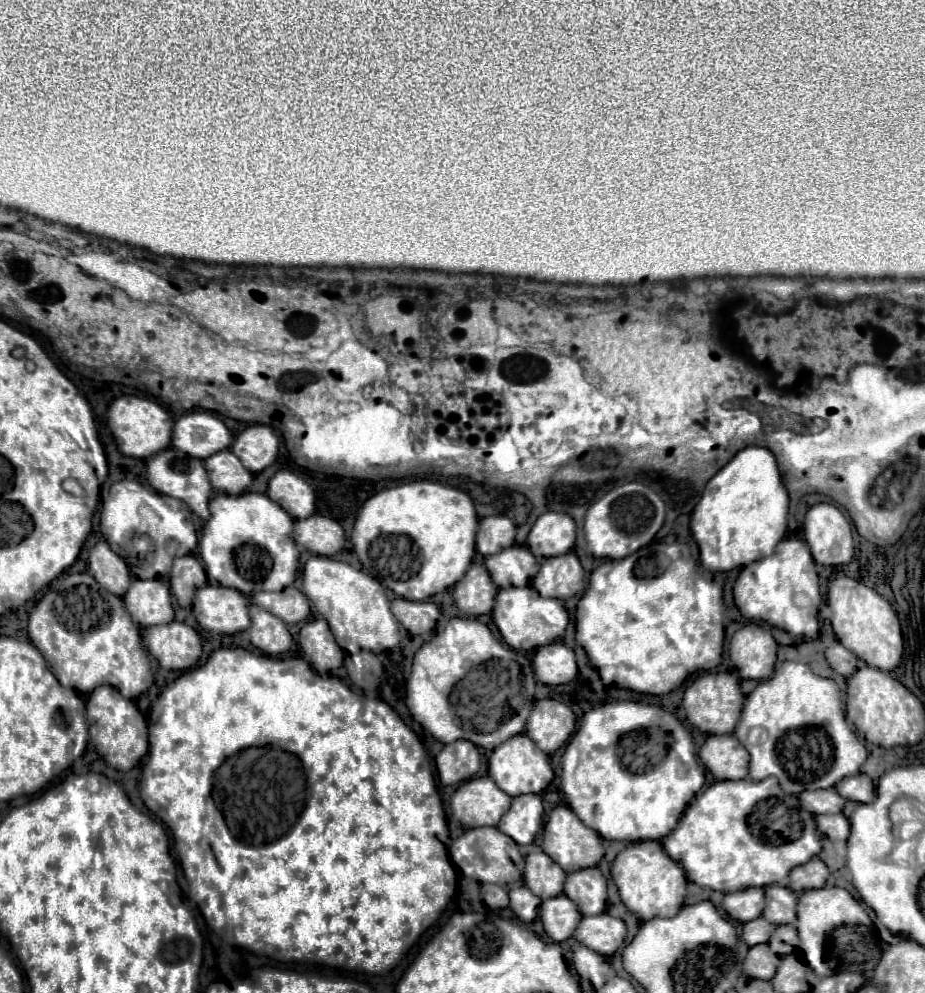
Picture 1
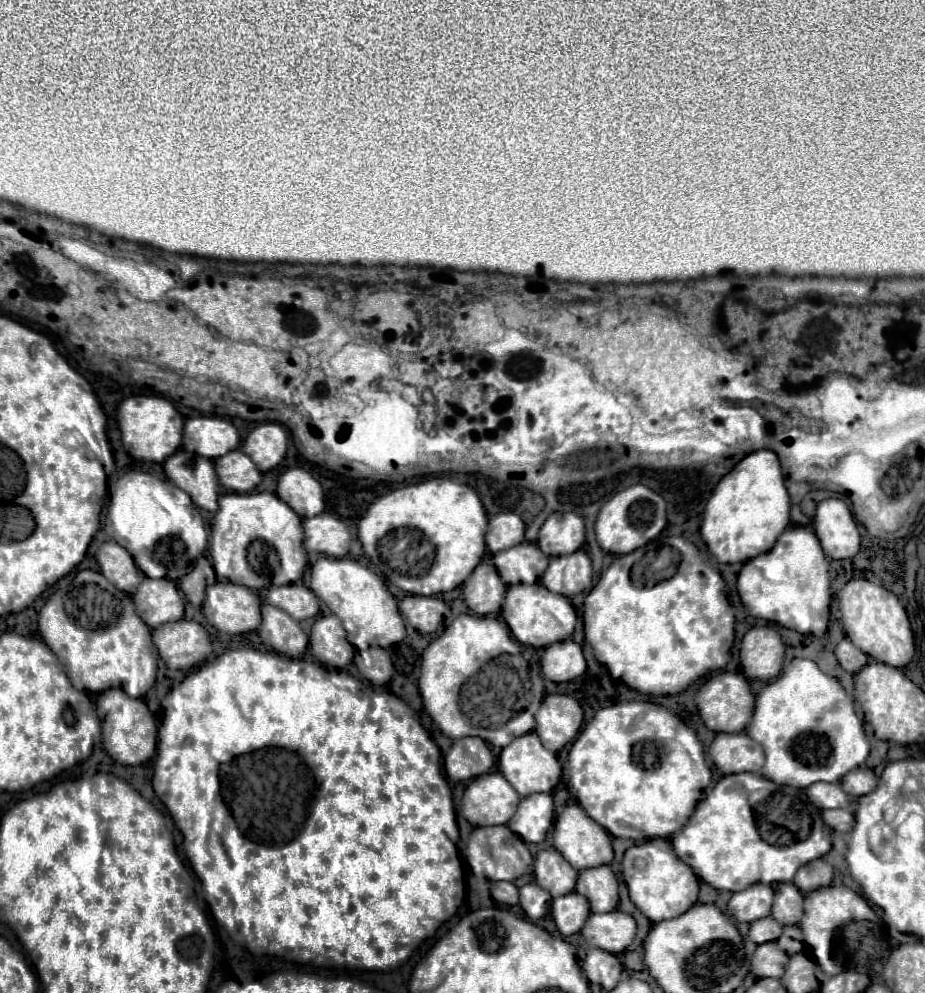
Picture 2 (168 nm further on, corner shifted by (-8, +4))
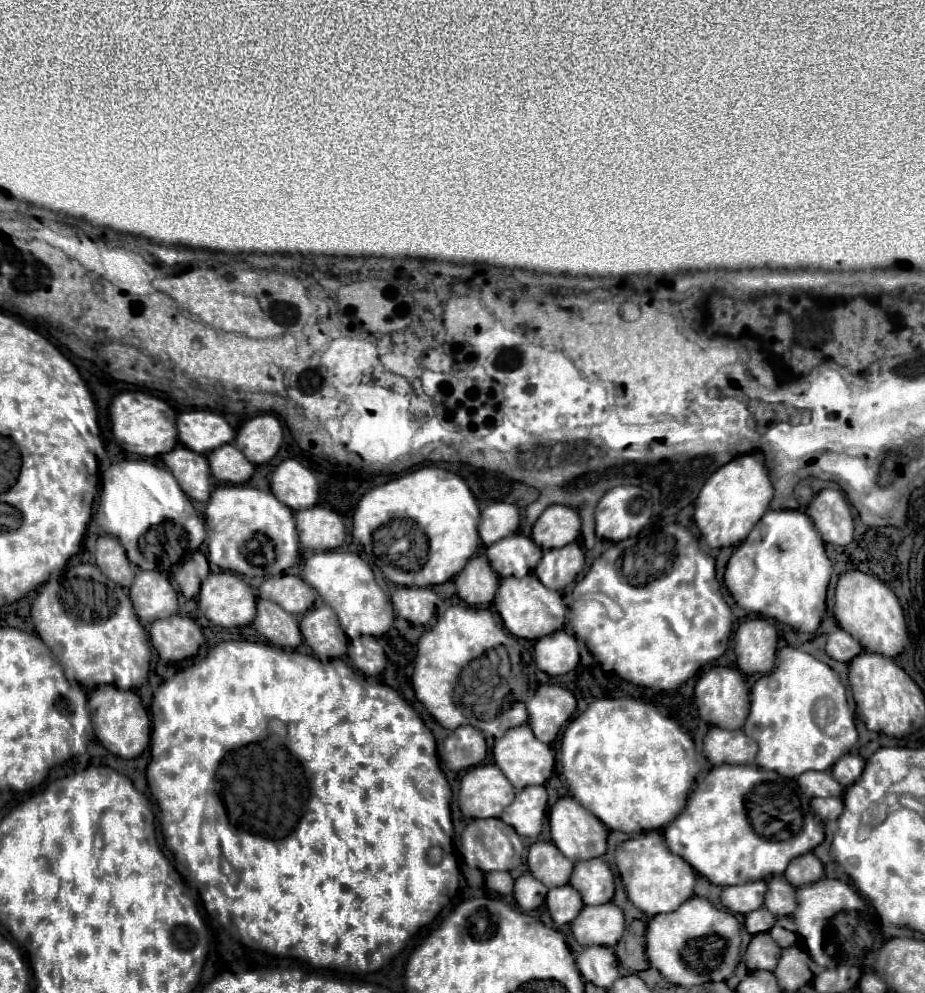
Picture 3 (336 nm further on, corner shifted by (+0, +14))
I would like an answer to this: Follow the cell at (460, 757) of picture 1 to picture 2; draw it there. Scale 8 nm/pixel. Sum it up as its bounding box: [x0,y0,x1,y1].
[445,737,493,781]

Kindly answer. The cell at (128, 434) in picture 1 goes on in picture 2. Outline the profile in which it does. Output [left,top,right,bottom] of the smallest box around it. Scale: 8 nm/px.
[117,395,185,463]

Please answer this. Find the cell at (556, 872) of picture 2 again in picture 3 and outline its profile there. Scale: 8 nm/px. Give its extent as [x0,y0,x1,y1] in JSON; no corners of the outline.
[527,841,573,887]

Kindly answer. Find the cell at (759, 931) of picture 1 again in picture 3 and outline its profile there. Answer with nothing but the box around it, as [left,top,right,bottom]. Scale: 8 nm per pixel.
[745,907,777,935]

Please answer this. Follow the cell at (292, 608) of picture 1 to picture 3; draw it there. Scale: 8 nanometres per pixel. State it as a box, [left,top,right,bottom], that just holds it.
[257,575,315,615]

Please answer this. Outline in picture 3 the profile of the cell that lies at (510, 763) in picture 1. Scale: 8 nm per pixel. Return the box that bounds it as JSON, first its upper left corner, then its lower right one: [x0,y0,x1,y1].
[493,725,555,789]

